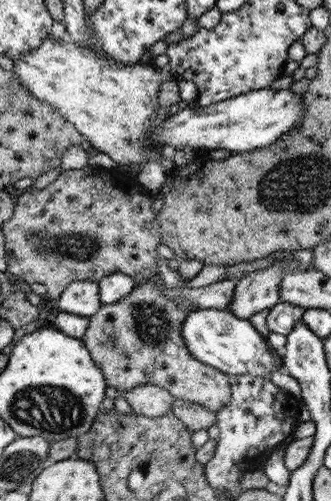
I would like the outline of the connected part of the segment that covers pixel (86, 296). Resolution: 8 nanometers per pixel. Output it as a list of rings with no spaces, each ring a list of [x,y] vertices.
[[[77,281],[68,284],[55,304],[60,312],[90,317],[101,308],[102,302],[99,300],[99,293],[98,282]]]

